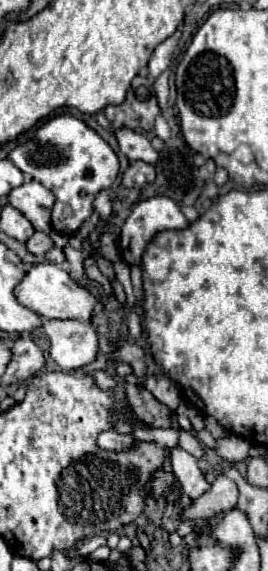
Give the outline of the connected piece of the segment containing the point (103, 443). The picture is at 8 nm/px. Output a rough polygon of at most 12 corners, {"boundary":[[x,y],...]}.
{"boundary":[[116,431],[98,435],[98,445],[108,451],[122,451],[134,443],[132,435]]}

